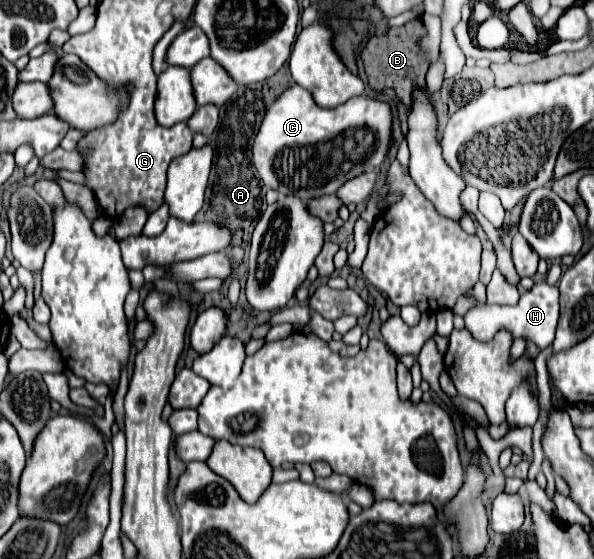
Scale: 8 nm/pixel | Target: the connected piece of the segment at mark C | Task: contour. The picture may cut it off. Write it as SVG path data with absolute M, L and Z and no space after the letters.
M295 84L287 88L273 106L267 108L261 128L253 144L253 164L259 178L285 196L297 196L301 200L313 200L317 196L337 194L337 190L351 178L375 170L389 156L393 144L393 108L389 102L371 96L353 96L337 108L321 108L315 104L309 90Z

